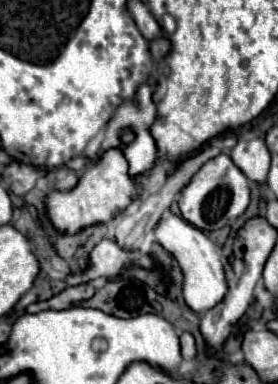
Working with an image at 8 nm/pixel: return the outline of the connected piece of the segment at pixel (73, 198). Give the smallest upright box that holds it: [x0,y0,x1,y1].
[48,149,140,233]

